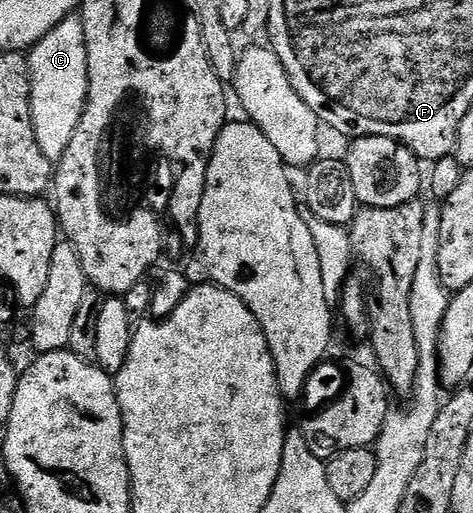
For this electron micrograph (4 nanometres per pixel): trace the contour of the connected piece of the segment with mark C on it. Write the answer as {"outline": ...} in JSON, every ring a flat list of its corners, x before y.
{"outline":[[68,18,40,40,29,52,31,66,31,117,37,142,52,162,69,150,73,134,87,106,87,43,82,19]]}

